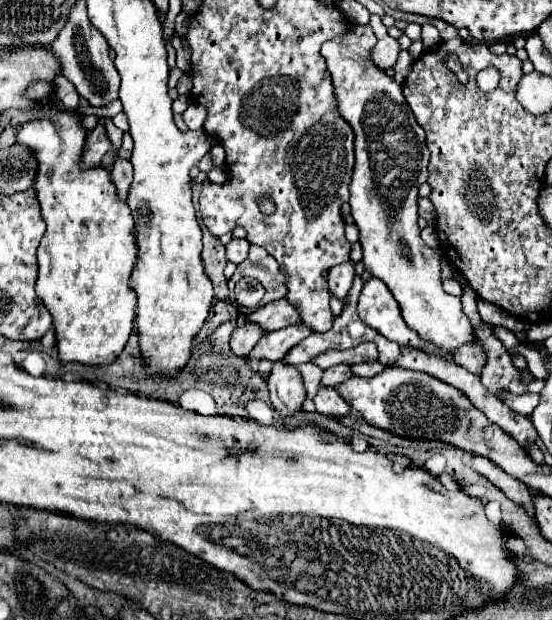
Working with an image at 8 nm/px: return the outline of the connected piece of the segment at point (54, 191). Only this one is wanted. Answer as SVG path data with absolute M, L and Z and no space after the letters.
M60 102L52 108L36 108L36 112L48 114L42 120L18 124L18 142L26 144L38 160L36 192L46 222L46 234L38 246L38 280L36 294L48 308L56 332L58 360L62 364L80 362L88 366L112 364L124 350L130 332L134 330L134 308L136 294L128 288L132 268L136 264L136 242L134 242L134 218L124 200L116 198L116 188L110 182L110 170L98 166L80 170L86 130L80 126L82 116L74 110L60 110Z

